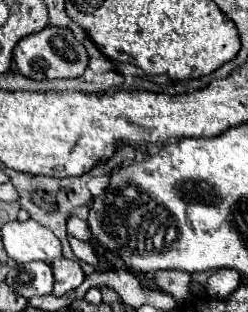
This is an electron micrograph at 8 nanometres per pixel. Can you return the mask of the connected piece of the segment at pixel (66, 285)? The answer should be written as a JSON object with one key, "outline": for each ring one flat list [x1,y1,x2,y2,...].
{"outline":[[60,257,52,263,54,269,54,295,66,295,84,281,84,271,72,259]]}

